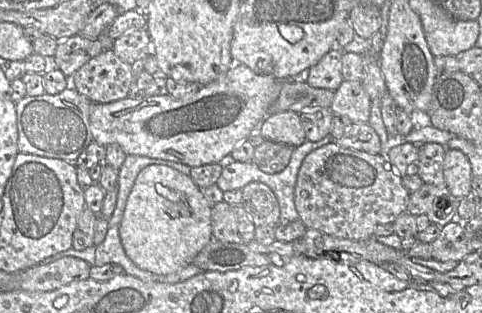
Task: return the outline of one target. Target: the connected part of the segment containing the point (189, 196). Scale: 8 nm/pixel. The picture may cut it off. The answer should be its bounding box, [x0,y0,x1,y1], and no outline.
[119,164,212,275]

